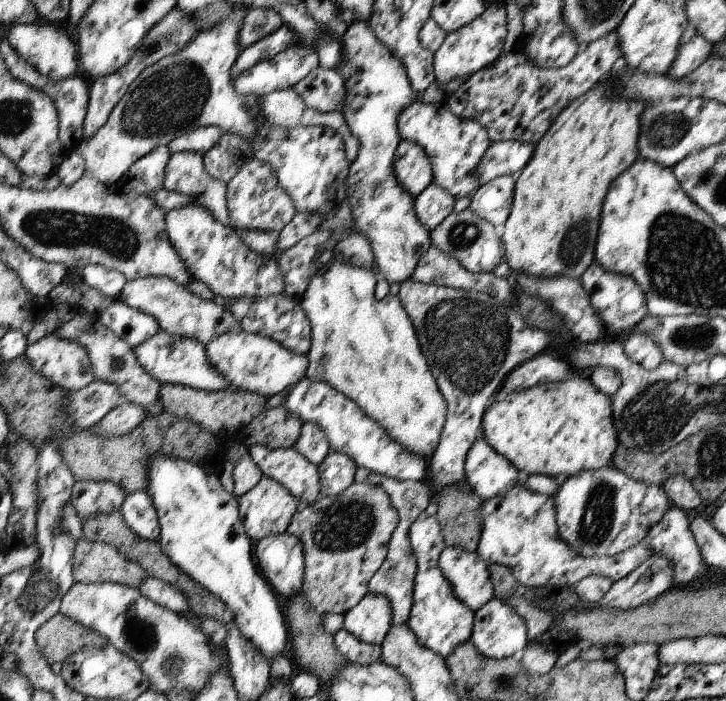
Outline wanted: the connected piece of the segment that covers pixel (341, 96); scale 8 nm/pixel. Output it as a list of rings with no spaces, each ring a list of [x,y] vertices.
[[[319,65],[297,82],[293,88],[310,109],[330,116],[334,111],[339,115],[346,100],[346,80],[336,69]]]

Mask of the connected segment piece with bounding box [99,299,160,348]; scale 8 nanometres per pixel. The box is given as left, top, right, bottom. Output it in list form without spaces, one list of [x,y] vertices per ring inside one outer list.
[[[115,299],[99,318],[133,348],[152,338],[160,329],[160,323],[153,315],[128,306],[120,299]]]

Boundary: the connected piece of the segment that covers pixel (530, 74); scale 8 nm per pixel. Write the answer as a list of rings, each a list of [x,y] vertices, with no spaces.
[[[616,31],[608,36],[595,40],[581,48],[578,54],[570,60],[570,64],[560,68],[543,69],[530,62],[520,50],[508,52],[496,60],[492,66],[475,72],[457,91],[448,96],[448,106],[458,117],[464,120],[477,120],[488,133],[491,142],[519,140],[528,144],[538,144],[552,126],[558,114],[590,88],[594,88],[600,80],[605,79],[615,65],[622,61],[622,49],[616,38]]]

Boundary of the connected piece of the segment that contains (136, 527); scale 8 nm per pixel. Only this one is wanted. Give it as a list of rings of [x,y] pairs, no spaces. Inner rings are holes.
[[[147,491],[129,493],[119,512],[125,519],[125,524],[141,539],[158,541],[160,536],[158,514],[152,496]]]

